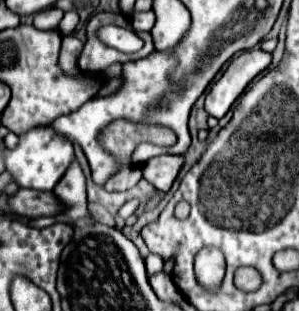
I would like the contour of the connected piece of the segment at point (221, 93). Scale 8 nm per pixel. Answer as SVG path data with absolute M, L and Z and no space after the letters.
M261 47L235 55L227 71L211 85L205 97L205 111L221 119L229 111L229 107L237 101L237 97L245 91L245 87L263 69L267 69L269 63L271 63L271 53L265 53Z

